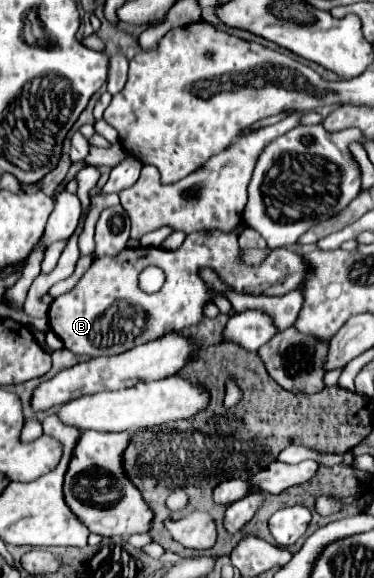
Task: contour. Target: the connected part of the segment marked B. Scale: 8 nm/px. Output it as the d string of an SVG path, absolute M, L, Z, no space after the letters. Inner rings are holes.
M242 220L236 232L202 230L189 234L178 250L164 248L126 248L118 258L102 258L90 266L76 288L64 296L54 298L48 310L50 328L64 342L64 348L74 354L108 356L120 354L144 342L150 342L168 330L186 330L202 320L202 308L210 302L210 288L198 276L200 266L214 268L226 284L244 294L282 296L300 288L310 276L308 262L286 248L274 250L262 264L246 266L238 260L238 234L246 228ZM146 266L160 266L166 270L166 282L160 292L146 294L138 288L138 274Z

